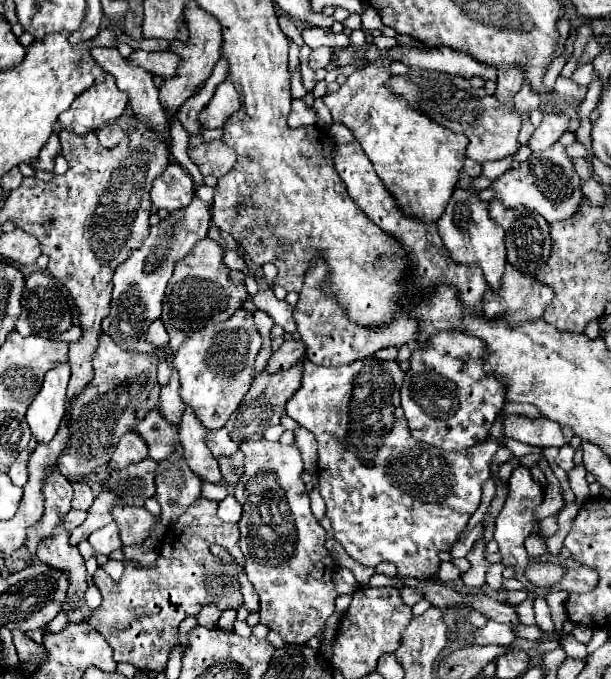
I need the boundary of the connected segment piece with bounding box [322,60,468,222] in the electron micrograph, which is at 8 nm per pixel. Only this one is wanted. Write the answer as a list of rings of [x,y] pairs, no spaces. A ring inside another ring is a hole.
[[[390,60],[370,62],[366,68],[348,76],[346,84],[342,84],[338,92],[326,94],[322,100],[330,108],[334,122],[340,122],[352,130],[364,154],[370,158],[378,178],[384,182],[386,190],[392,194],[392,198],[400,206],[400,212],[406,216],[418,218],[422,222],[438,222],[456,188],[460,168],[464,166],[464,150],[468,146],[468,138],[464,138],[464,134],[452,134],[452,130],[446,130],[444,126],[440,128],[440,124],[428,120],[428,116],[420,114],[418,110],[412,110],[404,100],[392,94],[384,86],[384,82],[392,76],[388,64]]]

